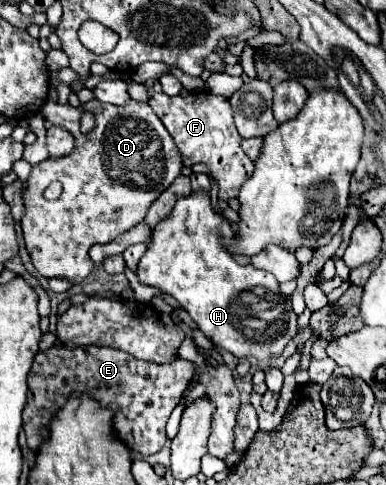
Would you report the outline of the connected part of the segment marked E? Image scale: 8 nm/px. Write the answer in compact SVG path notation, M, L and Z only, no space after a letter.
M88 346L88 348L50 348L46 352L38 352L34 358L34 364L30 368L28 374L28 402L24 408L24 432L28 438L28 446L32 450L36 450L48 436L48 424L54 418L56 410L60 406L64 406L66 398L70 396L70 392L80 390L80 392L88 392L90 396L98 398L98 402L106 408L112 408L114 414L114 430L116 434L128 444L128 448L136 454L148 456L148 454L156 454L162 450L162 446L166 444L168 436L166 436L166 420L170 416L170 412L174 410L174 406L180 402L182 392L186 390L188 382L194 376L194 364L182 358L176 358L170 364L154 364L154 362L144 362L144 360L136 360L130 354L124 354L122 350L114 350L114 348L100 348L100 346Z

